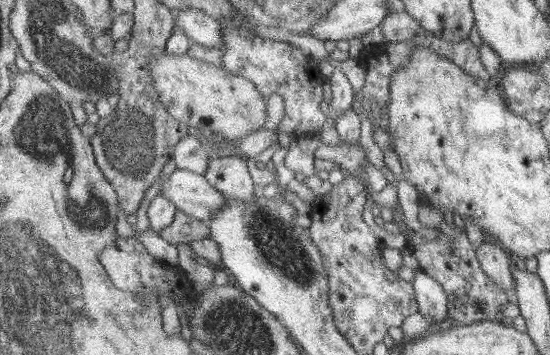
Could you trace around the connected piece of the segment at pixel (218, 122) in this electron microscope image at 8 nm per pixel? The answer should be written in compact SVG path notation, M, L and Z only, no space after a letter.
M162 51L150 63L150 76L154 78L163 106L180 124L213 132L231 143L261 130L266 122L266 96L260 94L251 79L240 78L223 66Z

